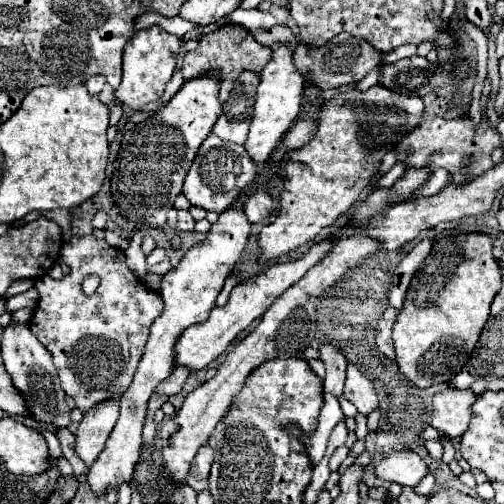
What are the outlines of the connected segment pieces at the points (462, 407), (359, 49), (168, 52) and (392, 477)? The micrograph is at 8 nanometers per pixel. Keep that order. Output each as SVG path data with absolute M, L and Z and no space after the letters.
M448 387L436 393L432 401L434 411L432 411L430 425L434 425L434 429L448 435L450 439L460 437L468 429L474 399L476 395L468 389L462 391L462 389Z
M340 33L340 35L332 37L322 47L312 47L312 45L298 43L296 49L294 49L294 65L300 71L300 61L308 61L310 79L322 91L336 89L336 87L346 85L346 83L358 83L368 71L372 71L374 67L378 67L382 63L382 57L384 57L384 53L376 51L368 41L364 41L360 37L352 37L348 33Z
M150 27L144 31L136 31L134 37L128 41L124 47L124 65L122 65L122 83L114 91L116 99L130 109L138 111L148 103L154 103L162 97L166 83L170 81L174 69L176 69L176 59L180 53L180 39L176 35L166 33L160 27Z
M404 449L384 457L378 463L376 473L384 481L396 481L406 487L416 487L428 475L428 465L418 453Z

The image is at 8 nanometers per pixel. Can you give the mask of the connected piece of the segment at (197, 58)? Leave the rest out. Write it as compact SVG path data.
M228 23L208 35L204 35L198 43L198 47L194 51L188 51L184 55L184 63L182 63L182 75L184 81L192 81L200 75L206 73L216 73L220 77L220 91L224 95L228 95L228 91L232 89L232 83L238 79L240 71L244 69L254 69L254 71L262 71L264 65L270 61L272 57L272 49L270 47L262 47L257 41L254 41L252 33L236 23Z

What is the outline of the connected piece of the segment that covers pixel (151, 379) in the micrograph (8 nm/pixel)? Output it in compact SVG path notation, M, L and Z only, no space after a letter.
M236 203L220 215L218 223L210 227L208 239L204 243L194 245L174 269L162 275L160 295L164 299L164 311L150 325L150 337L148 337L144 355L134 373L134 381L130 383L128 391L120 399L120 415L104 445L104 451L88 469L88 485L92 487L96 495L104 493L108 487L118 487L120 483L130 481L134 473L134 465L140 455L140 445L142 445L140 437L142 437L142 427L146 419L148 399L154 393L156 385L172 373L176 365L176 341L182 335L182 331L188 329L190 325L196 325L208 319L214 307L214 301L224 285L224 279L228 277L230 269L238 261L242 249L246 247L248 235L250 235L250 221L244 217L244 213L240 213L240 203Z

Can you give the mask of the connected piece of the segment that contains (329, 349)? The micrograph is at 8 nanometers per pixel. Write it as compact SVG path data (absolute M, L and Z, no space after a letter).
M332 345L320 347L320 359L326 365L326 377L324 377L324 391L340 397L344 393L344 381L346 381L346 359L340 351L334 351Z

